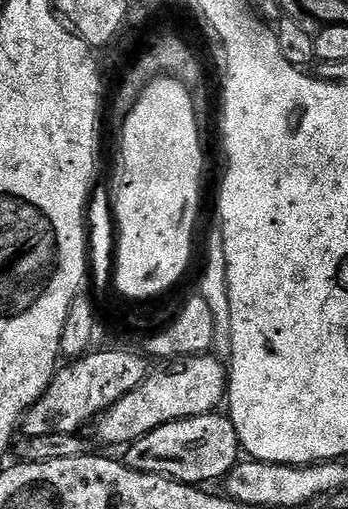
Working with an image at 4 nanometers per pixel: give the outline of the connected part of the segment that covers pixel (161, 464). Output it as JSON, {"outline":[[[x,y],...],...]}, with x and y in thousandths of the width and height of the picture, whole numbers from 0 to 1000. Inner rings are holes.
{"outline":[[[595,811],[575,817],[572,827],[514,829],[451,845],[451,851],[434,853],[428,859],[408,862],[399,874],[379,878],[351,900],[353,912],[365,912],[371,923],[402,933],[443,931],[500,937],[517,949],[537,953],[592,953],[621,943],[635,943],[672,919],[687,904],[678,884],[667,872],[672,859],[672,833],[667,827],[644,821],[635,811]],[[557,851],[580,851],[580,882],[592,882],[592,874],[603,874],[603,882],[615,882],[615,890],[569,890],[569,898],[580,898],[580,929],[557,929],[557,921],[546,921],[546,929],[523,929],[517,921],[489,921],[489,898],[500,898],[500,890],[511,890],[511,866],[546,866],[546,859],[557,859]],[[408,882],[443,882],[448,904],[420,906],[420,890],[408,890]]]}

